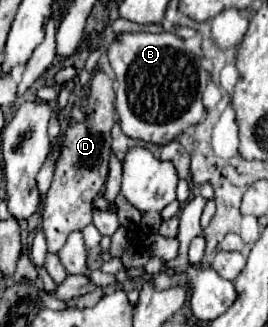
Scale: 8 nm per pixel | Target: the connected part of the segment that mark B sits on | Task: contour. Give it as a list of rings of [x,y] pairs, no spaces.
[[[120,33],[108,45],[108,63],[118,77],[116,113],[122,131],[146,143],[164,145],[176,139],[188,125],[206,115],[202,93],[208,71],[200,69],[200,57],[184,53],[184,41],[174,33]]]

